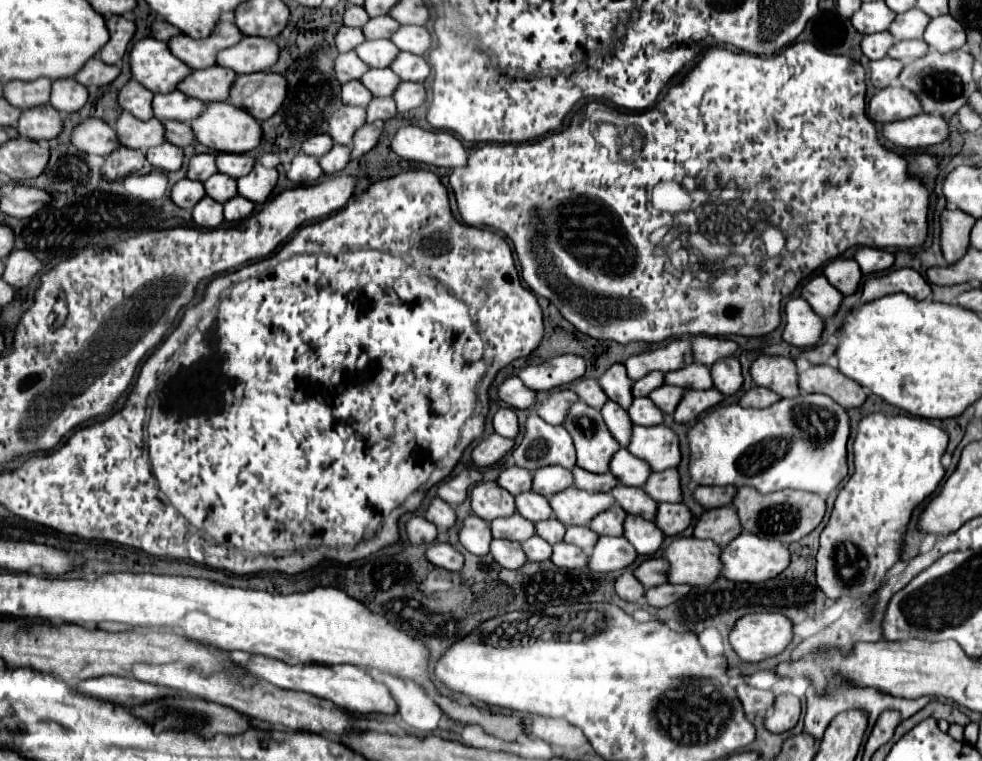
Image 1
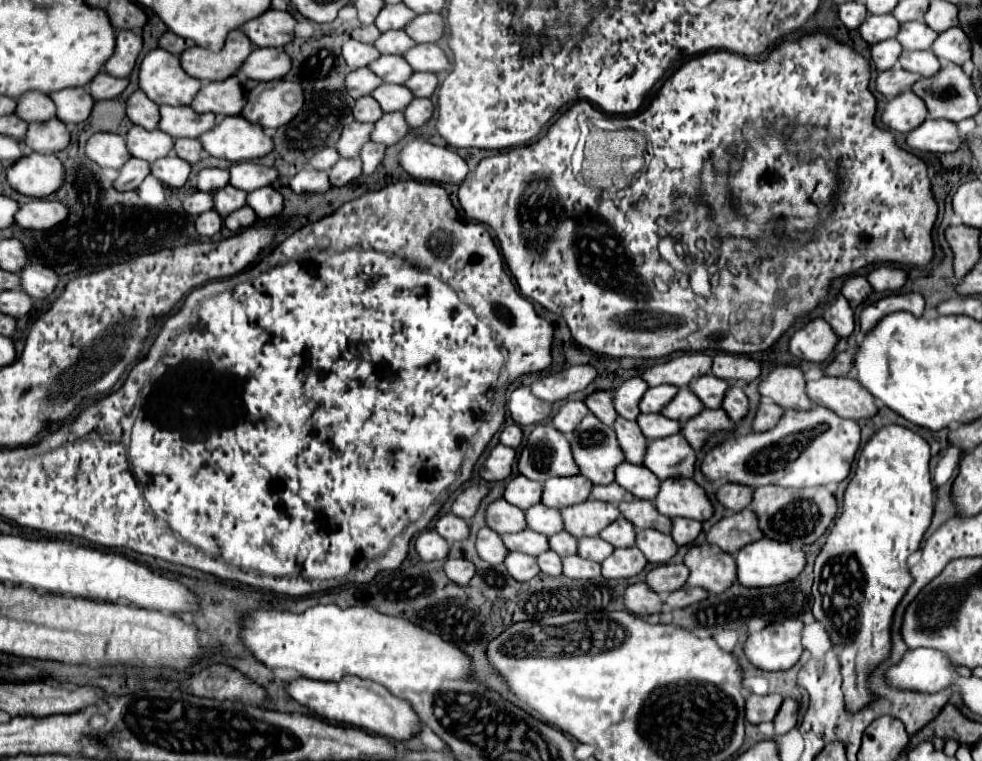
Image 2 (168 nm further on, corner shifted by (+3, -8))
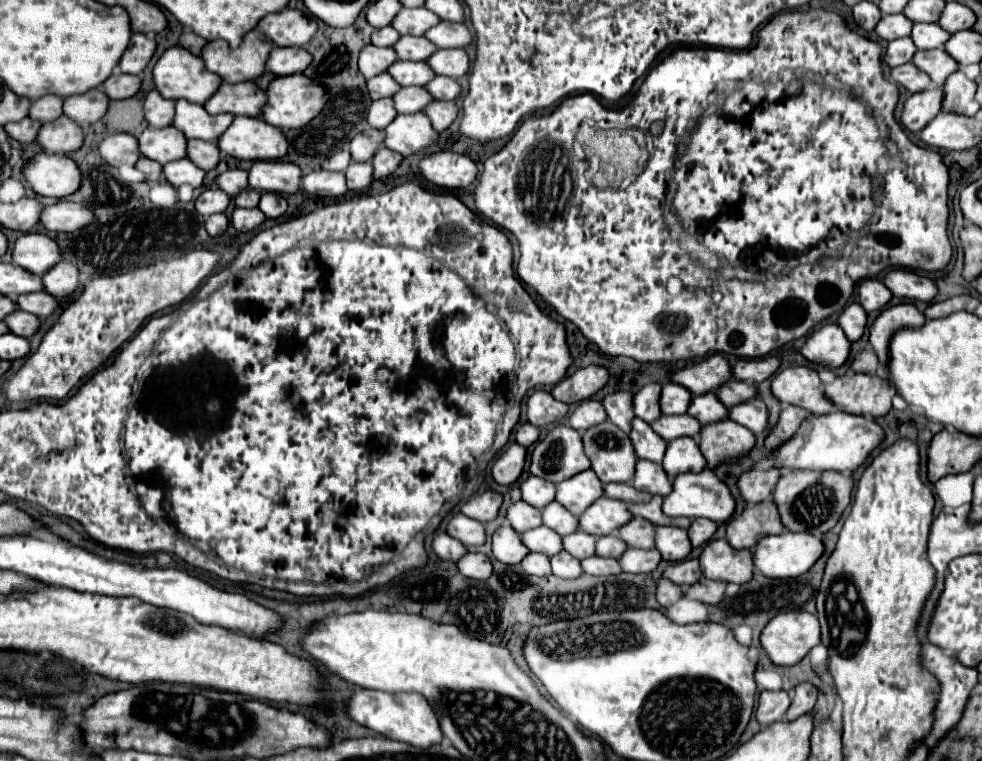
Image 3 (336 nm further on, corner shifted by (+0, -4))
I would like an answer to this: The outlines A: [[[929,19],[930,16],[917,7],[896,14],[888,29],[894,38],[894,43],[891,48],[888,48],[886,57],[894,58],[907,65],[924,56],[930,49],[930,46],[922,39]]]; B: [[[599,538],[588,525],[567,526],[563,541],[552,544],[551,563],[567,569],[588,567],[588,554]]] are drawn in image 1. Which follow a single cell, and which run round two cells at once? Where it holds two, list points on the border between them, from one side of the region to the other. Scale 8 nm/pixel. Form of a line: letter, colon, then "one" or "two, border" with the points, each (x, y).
A: two, border (921, 39), (909, 38), (894, 41)
B: two, border (563, 541), (577, 545), (587, 555)

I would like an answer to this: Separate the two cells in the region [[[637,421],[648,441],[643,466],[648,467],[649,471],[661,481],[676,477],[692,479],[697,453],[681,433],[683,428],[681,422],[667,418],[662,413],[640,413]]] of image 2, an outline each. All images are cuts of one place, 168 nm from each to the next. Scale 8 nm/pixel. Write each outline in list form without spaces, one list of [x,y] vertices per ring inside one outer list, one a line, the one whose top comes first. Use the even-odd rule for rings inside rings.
[[[640,413],[637,421],[647,441],[681,433],[683,428],[681,422],[667,418],[662,413]]]
[[[682,433],[649,440],[643,466],[664,481],[668,478],[691,478],[696,468],[697,453]]]

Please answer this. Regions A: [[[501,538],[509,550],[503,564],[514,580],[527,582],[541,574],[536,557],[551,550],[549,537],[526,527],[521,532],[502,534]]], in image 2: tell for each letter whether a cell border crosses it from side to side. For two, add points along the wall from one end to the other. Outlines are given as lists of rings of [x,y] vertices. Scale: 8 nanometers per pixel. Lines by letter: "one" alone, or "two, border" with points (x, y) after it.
A: two, border (509, 551), (522, 551), (535, 557)

